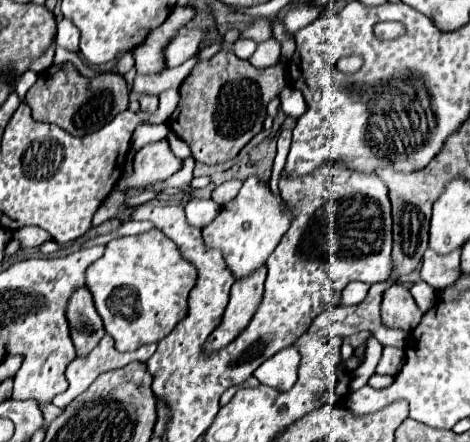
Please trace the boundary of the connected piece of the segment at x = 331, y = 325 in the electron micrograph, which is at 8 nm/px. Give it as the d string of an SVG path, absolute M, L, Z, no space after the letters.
M380 282L380 284L374 284L370 290L368 290L368 296L360 302L360 304L352 304L352 306L336 306L324 314L320 314L314 322L312 322L312 330L314 332L320 332L324 336L338 336L338 338L348 338L352 334L358 334L362 330L368 330L370 334L376 336L376 340L382 344L382 346L396 346L396 348L406 348L406 342L408 342L408 334L404 330L394 330L394 328L386 328L382 322L380 322L380 294L392 286L394 282Z

